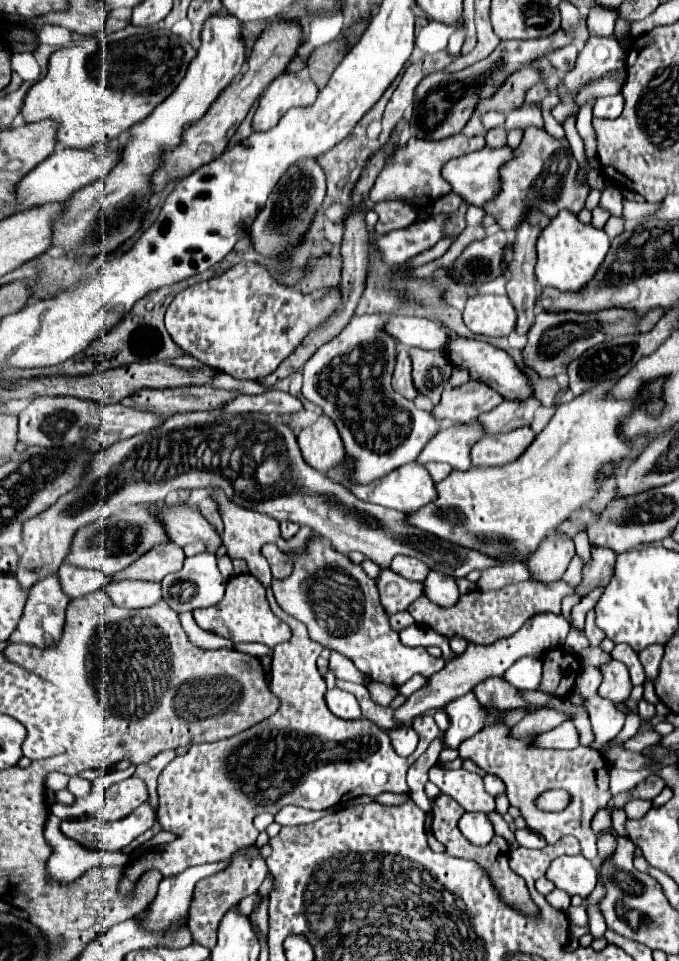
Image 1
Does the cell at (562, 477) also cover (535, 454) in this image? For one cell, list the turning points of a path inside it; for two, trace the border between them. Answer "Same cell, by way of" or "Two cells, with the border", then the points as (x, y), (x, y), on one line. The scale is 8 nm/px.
Same cell, by way of (543, 473)

